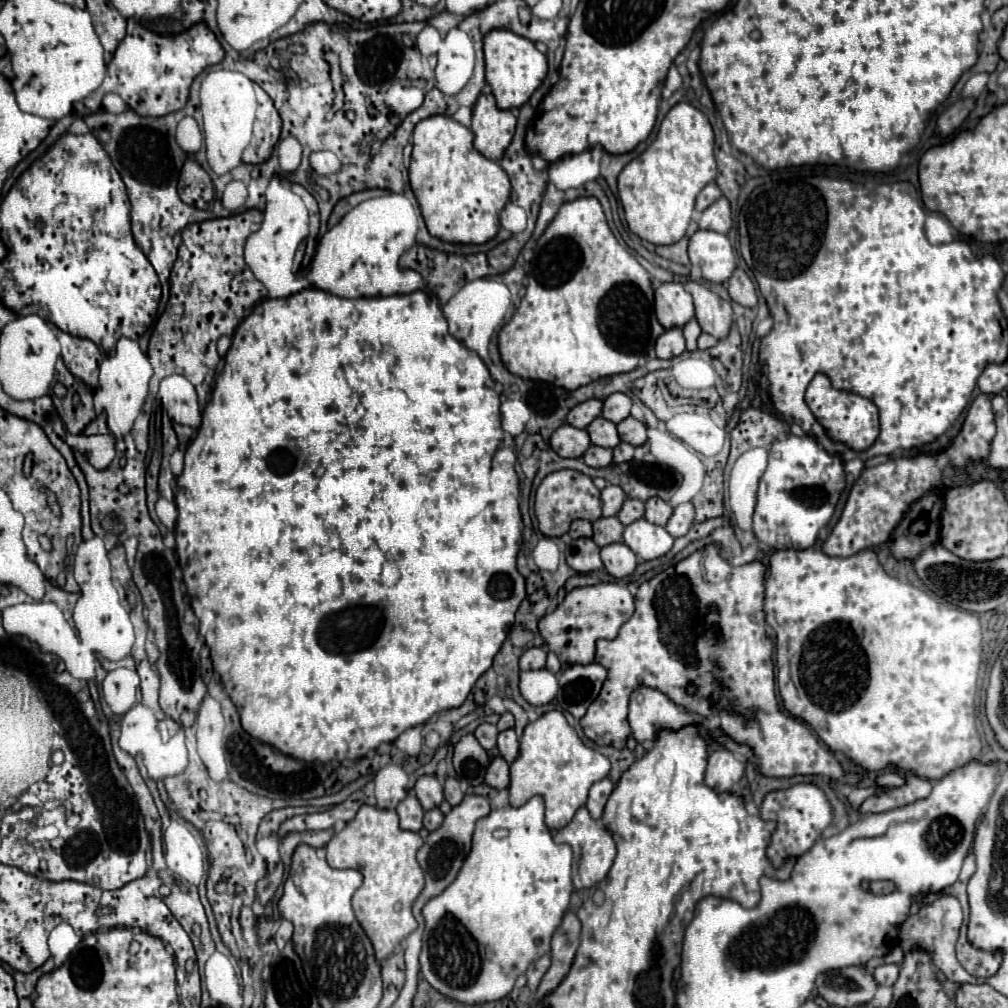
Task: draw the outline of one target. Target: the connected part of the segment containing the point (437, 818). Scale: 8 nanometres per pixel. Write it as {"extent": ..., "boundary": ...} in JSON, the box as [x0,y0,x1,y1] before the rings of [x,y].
{"extent":[423,808,443,830],"boundary":[[[433,808],[433,810],[429,810],[429,812],[425,812],[425,818],[423,818],[423,826],[427,828],[427,830],[437,830],[441,824],[443,824],[443,814],[441,814],[441,810],[439,808]]]}

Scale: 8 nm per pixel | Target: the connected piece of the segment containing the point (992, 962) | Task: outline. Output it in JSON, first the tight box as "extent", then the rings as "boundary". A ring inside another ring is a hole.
{"extent":[957,944,1001,978],"boundary":[[[957,944],[957,960],[961,962],[961,966],[977,976],[977,978],[989,978],[997,972],[999,964],[1001,964],[1001,956],[999,954],[991,954],[991,952],[981,952],[977,948],[973,948],[971,944]]]}

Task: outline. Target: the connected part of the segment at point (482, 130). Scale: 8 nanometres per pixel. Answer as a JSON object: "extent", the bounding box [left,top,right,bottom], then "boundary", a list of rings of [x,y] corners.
{"extent":[473,94,517,160],"boundary":[[[481,94],[473,106],[475,148],[491,160],[501,160],[513,140],[517,118],[511,110],[499,110],[493,94]]]}

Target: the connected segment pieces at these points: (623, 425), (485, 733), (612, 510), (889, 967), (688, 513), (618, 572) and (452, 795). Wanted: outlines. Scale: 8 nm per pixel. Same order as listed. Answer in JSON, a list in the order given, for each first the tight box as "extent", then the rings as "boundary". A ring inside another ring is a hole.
[{"extent":[617,416,647,446],"boundary":[[[633,416],[625,418],[623,422],[619,422],[617,430],[619,430],[621,440],[631,444],[631,446],[641,446],[641,444],[647,442],[647,426],[643,422],[635,420]]]},{"extent":[475,722,499,750],"boundary":[[[485,722],[485,724],[479,724],[479,728],[475,730],[475,736],[477,736],[479,744],[481,744],[485,750],[491,750],[491,748],[495,746],[497,734],[499,734],[497,726],[495,726],[495,724],[487,724],[487,722]]]},{"extent":[601,484,625,516],"boundary":[[[607,484],[605,490],[601,492],[601,504],[603,504],[603,516],[617,516],[617,512],[621,510],[623,502],[625,502],[625,492],[621,486],[615,484]]]},{"extent":[873,964,899,986],"boundary":[[[883,964],[883,966],[875,968],[873,976],[879,986],[893,986],[899,976],[899,966],[897,964]]]},{"extent":[667,502,695,538],"boundary":[[[691,502],[687,504],[681,504],[675,508],[671,520],[667,522],[667,532],[673,536],[673,538],[679,538],[679,536],[685,536],[693,524],[693,518],[695,518],[695,508]]]},{"extent":[601,542,637,578],"boundary":[[[623,542],[605,546],[601,550],[601,560],[605,564],[605,570],[615,578],[627,578],[637,568],[635,552]]]},{"extent":[445,778,463,806],"boundary":[[[447,778],[447,782],[445,782],[445,800],[451,806],[457,806],[463,800],[463,792],[459,788],[459,780],[457,778]]]}]

